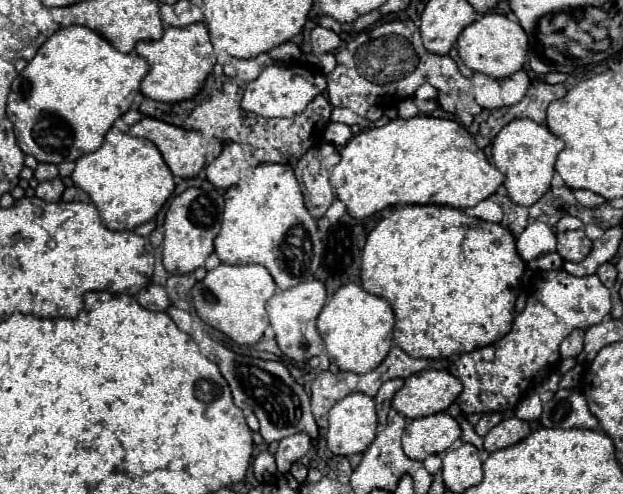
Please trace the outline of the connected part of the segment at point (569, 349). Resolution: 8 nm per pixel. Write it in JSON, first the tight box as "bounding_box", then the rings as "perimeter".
{"bounding_box":[561,330,583,358],"perimeter":[[[573,330],[563,342],[561,342],[561,356],[569,358],[569,356],[577,356],[583,350],[583,330]]]}

